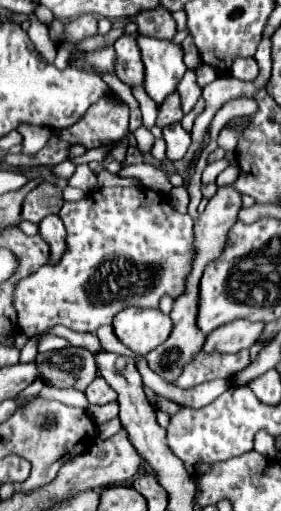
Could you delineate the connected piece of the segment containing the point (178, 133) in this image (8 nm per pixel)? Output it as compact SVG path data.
M172 122L162 130L162 134L164 134L166 146L168 146L166 148L168 160L180 160L192 142L192 132L184 130L180 122Z

